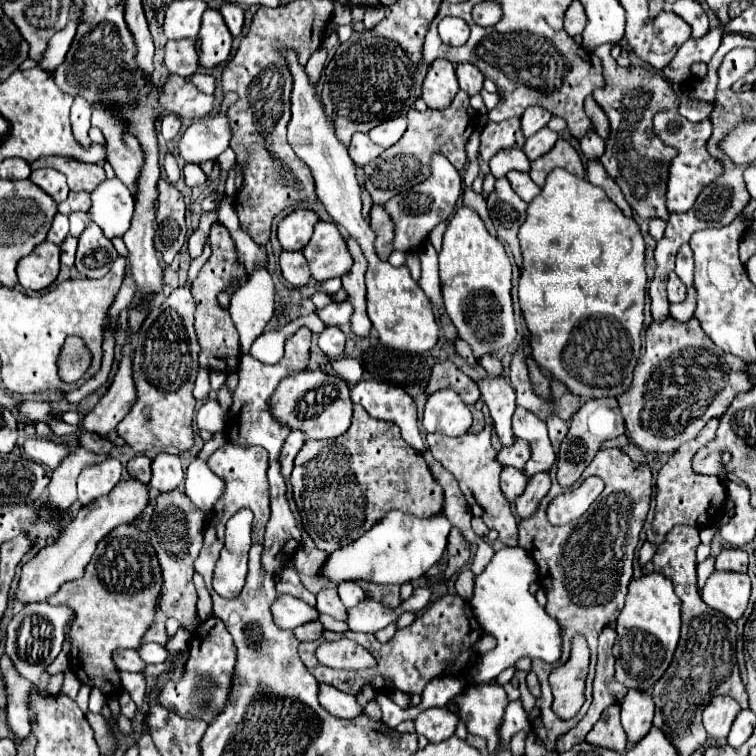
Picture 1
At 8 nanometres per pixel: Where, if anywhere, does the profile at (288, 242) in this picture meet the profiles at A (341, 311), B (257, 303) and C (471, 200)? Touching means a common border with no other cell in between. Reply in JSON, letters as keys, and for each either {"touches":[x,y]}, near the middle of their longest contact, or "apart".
{"A":"apart","B":"apart","C":"apart"}

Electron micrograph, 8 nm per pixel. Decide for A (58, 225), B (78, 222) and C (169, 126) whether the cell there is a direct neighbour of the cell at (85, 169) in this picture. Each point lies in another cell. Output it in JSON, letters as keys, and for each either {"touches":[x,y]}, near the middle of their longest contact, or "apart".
{"A":"apart","B":"apart","C":"apart"}

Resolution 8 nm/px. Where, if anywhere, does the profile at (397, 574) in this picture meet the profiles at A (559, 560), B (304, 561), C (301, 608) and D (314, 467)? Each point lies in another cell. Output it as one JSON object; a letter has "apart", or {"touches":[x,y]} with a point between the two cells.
{"A":"apart","B":{"touches":[323,565]},"C":"apart","D":{"touches":[382,518]}}

